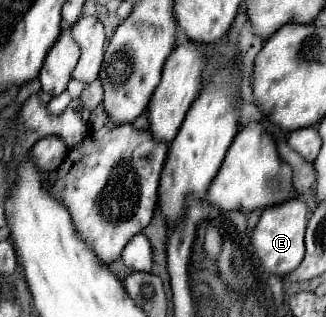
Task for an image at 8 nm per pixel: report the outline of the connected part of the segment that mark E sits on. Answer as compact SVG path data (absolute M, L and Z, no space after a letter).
M290 199L290 201L284 201L282 205L272 205L270 209L262 211L260 221L252 233L252 245L266 273L284 277L302 263L304 251L306 251L304 247L306 221L308 221L308 207L302 199Z

